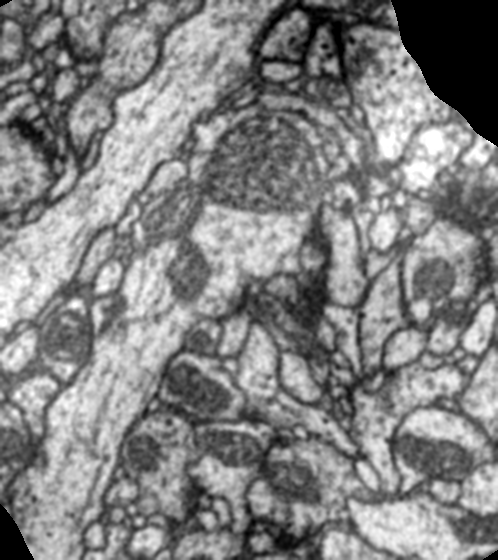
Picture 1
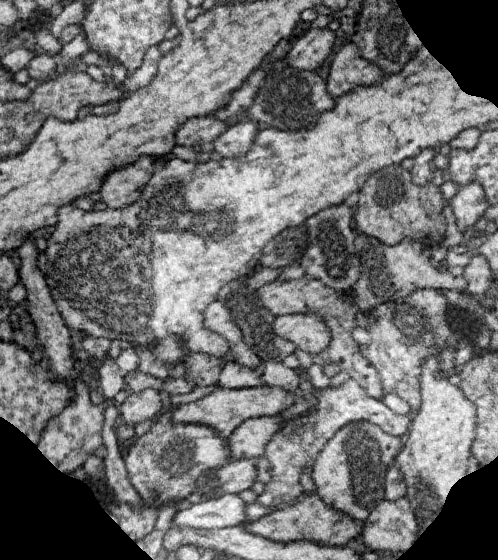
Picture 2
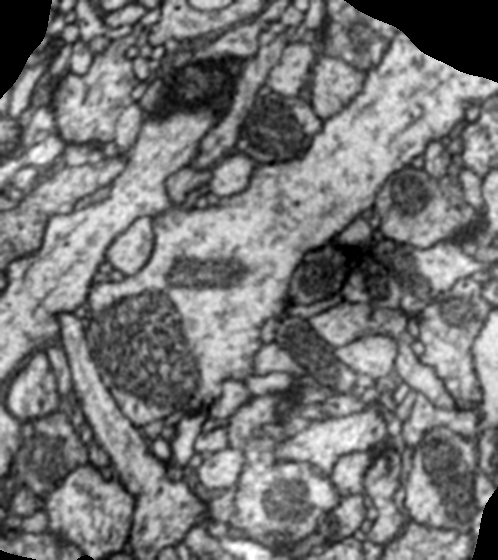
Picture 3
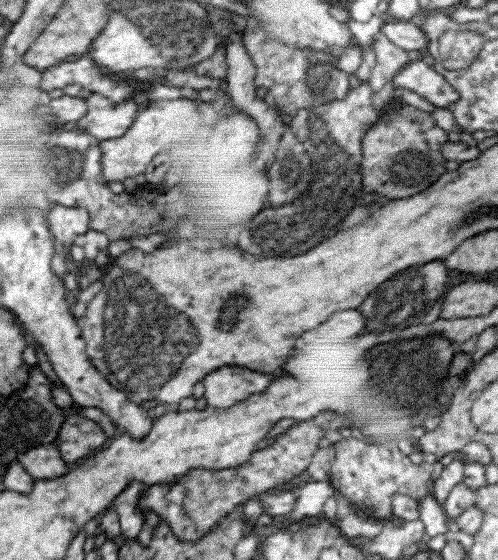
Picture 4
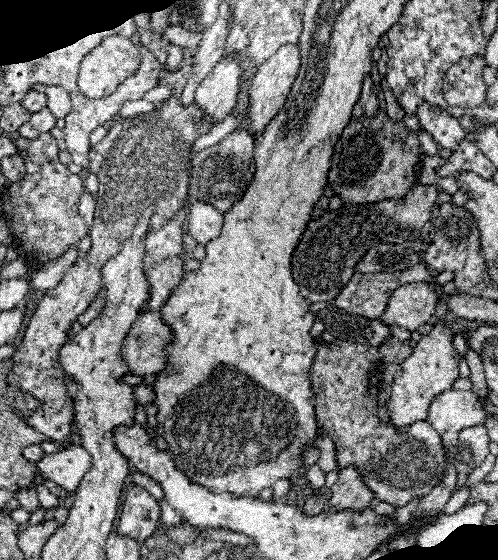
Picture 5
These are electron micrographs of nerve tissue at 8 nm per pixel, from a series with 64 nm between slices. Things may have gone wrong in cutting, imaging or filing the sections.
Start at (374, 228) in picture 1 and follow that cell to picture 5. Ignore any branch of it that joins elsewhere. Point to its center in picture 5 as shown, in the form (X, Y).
(348, 493)

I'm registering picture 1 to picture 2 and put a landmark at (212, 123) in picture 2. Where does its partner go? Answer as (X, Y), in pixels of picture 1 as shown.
(94, 259)

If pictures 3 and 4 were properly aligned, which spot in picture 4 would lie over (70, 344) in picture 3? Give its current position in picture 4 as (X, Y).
(119, 413)

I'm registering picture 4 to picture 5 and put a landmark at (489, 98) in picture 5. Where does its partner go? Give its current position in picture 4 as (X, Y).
(441, 26)

